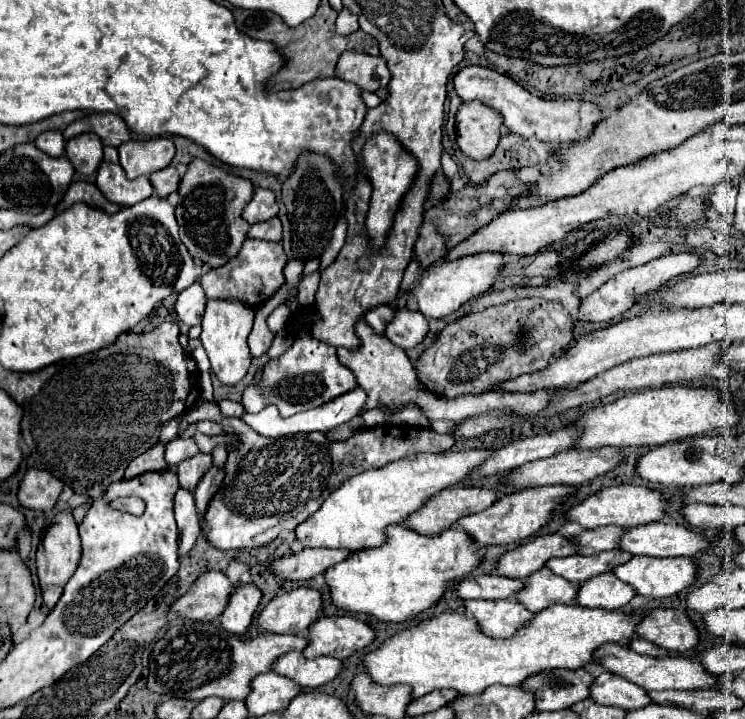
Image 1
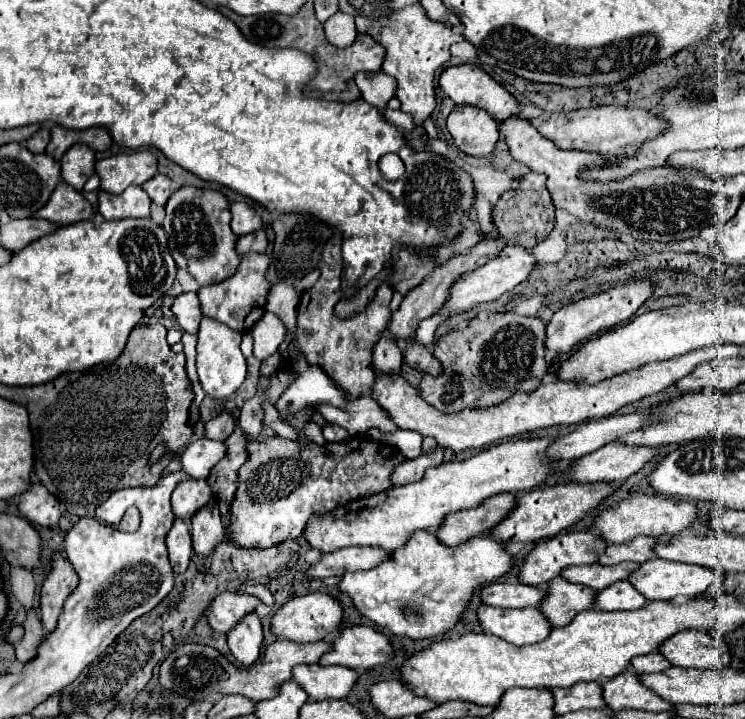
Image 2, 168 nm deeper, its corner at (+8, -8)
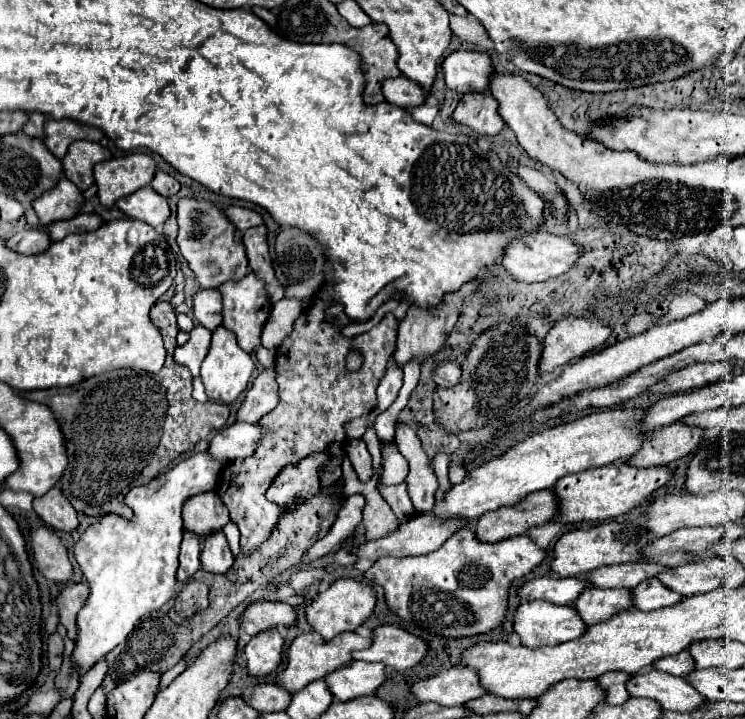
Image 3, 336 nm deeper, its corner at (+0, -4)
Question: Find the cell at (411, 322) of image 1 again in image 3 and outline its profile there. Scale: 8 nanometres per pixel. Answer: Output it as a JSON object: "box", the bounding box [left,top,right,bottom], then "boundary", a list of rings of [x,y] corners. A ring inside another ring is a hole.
{"box":[432,360,460,388],"boundary":[[[444,360],[440,362],[434,372],[432,372],[432,380],[440,386],[440,388],[452,388],[458,384],[460,380],[460,364],[456,360]]]}

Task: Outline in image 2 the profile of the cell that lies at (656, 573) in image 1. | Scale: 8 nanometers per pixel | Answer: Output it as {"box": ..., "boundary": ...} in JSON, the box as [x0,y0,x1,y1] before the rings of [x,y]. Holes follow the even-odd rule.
{"box":[628,560,716,600],"boundary":[[[670,560],[644,562],[628,582],[632,582],[648,600],[672,600],[676,596],[700,596],[716,580],[714,572],[704,566],[692,566]]]}

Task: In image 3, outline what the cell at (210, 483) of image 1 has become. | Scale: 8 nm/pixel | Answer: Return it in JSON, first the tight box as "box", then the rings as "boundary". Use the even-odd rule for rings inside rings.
{"box":[200,532,234,574],"boundary":[[[212,532],[212,536],[204,538],[200,562],[202,562],[204,570],[214,572],[214,574],[224,574],[232,566],[234,556],[230,552],[224,532]]]}

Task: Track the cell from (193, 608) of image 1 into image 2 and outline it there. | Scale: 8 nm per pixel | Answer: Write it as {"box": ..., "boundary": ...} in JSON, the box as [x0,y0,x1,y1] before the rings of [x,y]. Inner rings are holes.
{"box":[208,592,262,634],"boundary":[[[224,592],[224,596],[212,600],[212,608],[208,608],[208,624],[220,634],[228,634],[246,614],[256,612],[260,604],[262,602],[256,596]]]}

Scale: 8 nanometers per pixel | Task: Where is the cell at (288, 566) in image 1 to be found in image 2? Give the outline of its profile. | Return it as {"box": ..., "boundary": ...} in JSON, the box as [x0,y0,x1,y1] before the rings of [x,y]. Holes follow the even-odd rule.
{"box":[308,546,392,578],"boundary":[[[350,546],[344,550],[336,550],[324,554],[322,560],[308,570],[308,578],[326,578],[326,576],[342,576],[346,572],[368,570],[376,568],[384,560],[392,556],[390,550],[384,548],[364,548],[364,546]]]}

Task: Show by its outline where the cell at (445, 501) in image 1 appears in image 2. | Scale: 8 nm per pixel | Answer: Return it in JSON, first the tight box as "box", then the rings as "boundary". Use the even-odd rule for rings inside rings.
{"box":[438,494,516,546],"boundary":[[[500,494],[488,498],[480,508],[460,510],[448,516],[438,530],[438,540],[446,546],[460,546],[474,536],[486,536],[496,524],[500,524],[516,506],[514,494]]]}

